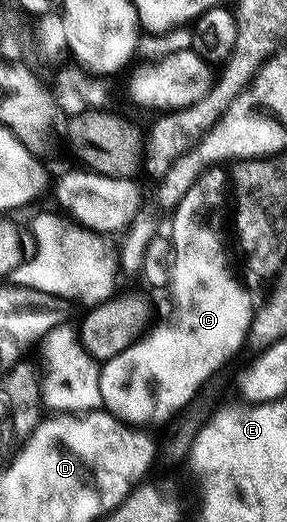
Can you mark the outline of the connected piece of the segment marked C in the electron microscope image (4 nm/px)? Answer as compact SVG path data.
M206 169L199 177L203 182L197 179L171 214L169 237L173 257L169 263L169 283L171 282L171 298L175 301L175 314L179 319L176 322L165 322L161 326L154 325L150 332L144 333L132 346L125 348L125 352L102 363L99 372L103 406L108 414L120 418L128 426L163 426L171 417L170 422L185 411L195 394L219 374L218 370L240 347L244 347L256 311L256 307L251 304L250 292L231 271L227 246L223 243L223 218L219 213L223 210L223 201L226 198L228 201L229 198L228 171L223 169L221 173L213 174L210 169Z

